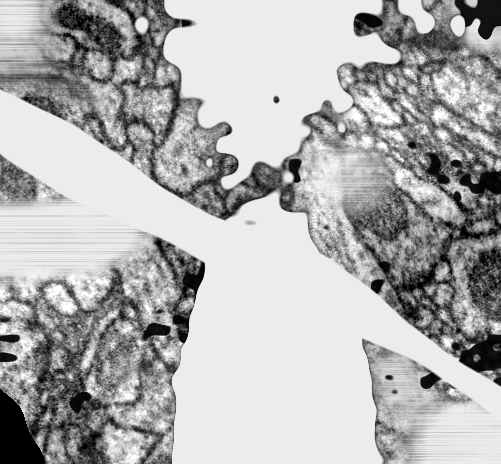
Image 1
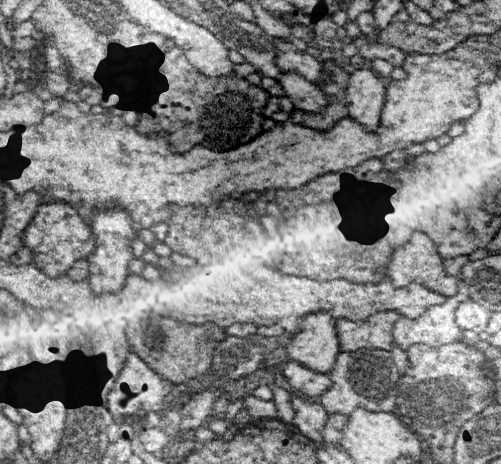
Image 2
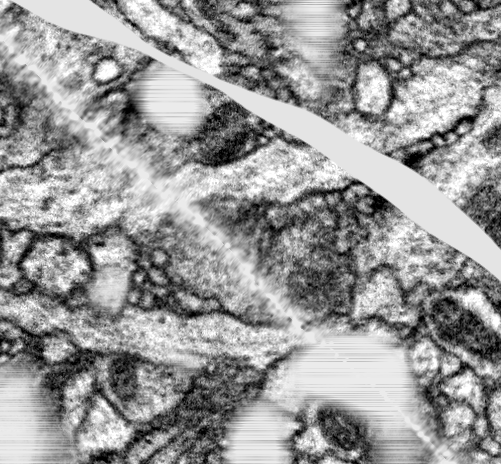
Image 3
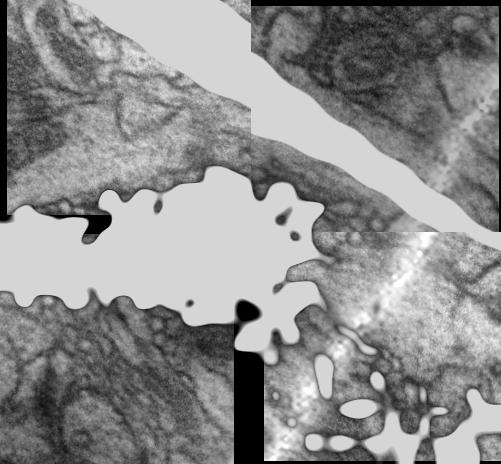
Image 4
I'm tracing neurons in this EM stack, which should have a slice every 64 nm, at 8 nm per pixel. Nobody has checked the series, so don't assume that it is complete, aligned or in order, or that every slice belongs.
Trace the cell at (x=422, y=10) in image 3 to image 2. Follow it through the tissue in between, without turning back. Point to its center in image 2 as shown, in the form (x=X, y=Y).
(x=417, y=13)

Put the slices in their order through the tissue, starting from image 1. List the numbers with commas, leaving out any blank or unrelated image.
1, 4, 2, 3

